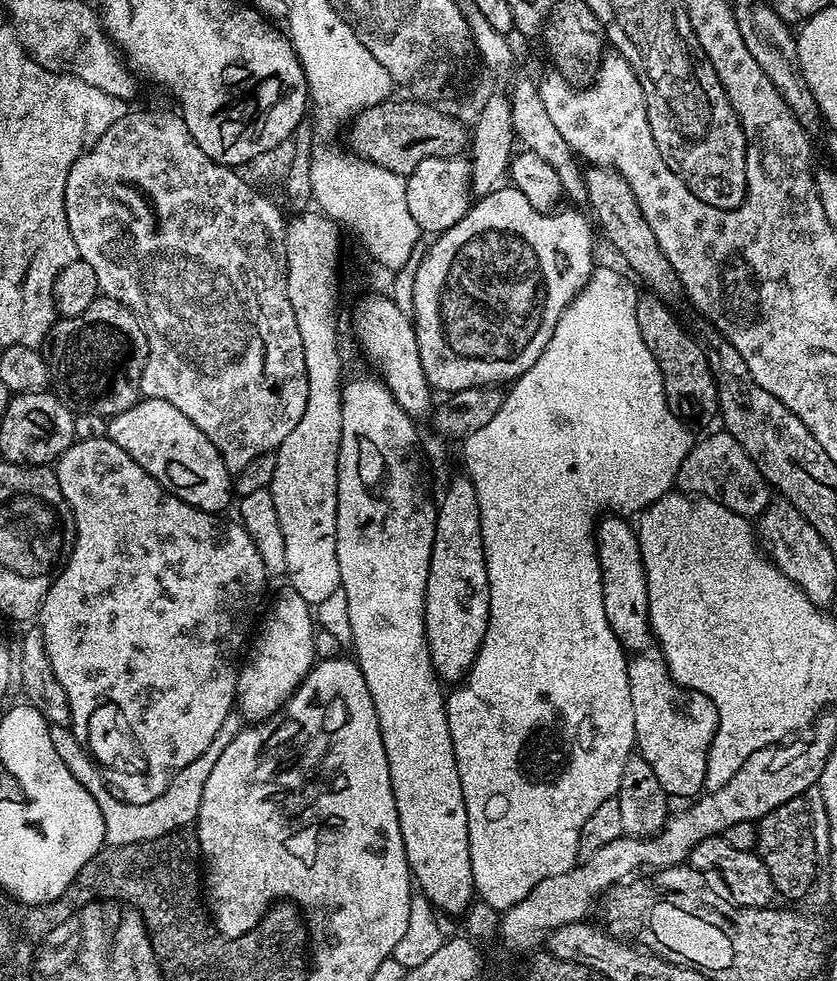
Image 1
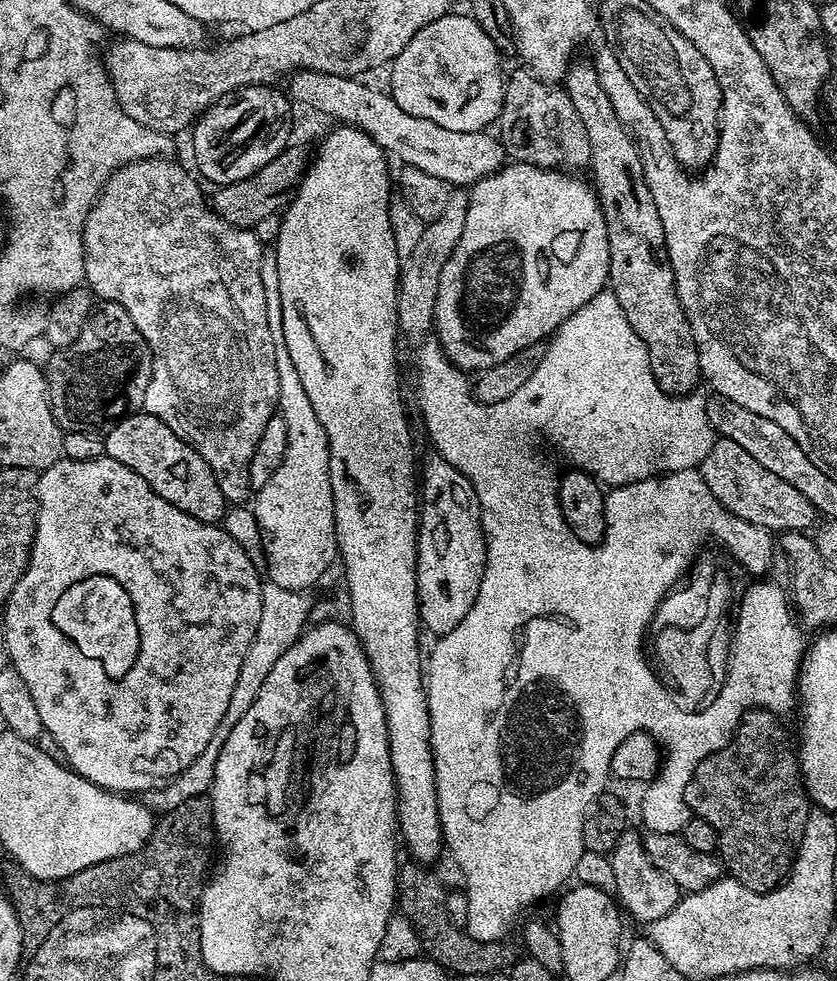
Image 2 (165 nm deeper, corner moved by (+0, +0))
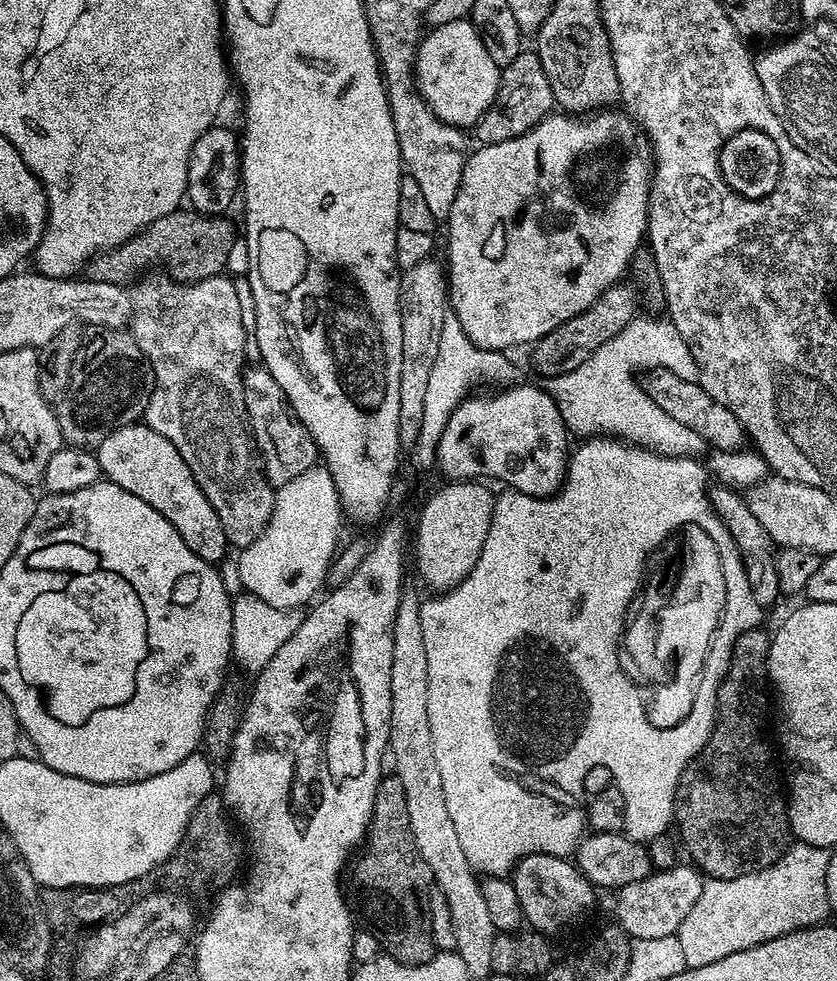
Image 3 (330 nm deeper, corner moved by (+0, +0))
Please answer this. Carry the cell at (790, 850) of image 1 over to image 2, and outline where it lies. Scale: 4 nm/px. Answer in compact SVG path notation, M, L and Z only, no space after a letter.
M749 710L736 728L728 744L714 754L702 758L692 772L686 786L684 800L693 817L705 819L717 832L718 859L733 881L751 892L768 892L788 879L796 853L806 830L810 811L808 791L800 776L800 766L795 755L782 754L780 739L784 732L775 715L767 710Z

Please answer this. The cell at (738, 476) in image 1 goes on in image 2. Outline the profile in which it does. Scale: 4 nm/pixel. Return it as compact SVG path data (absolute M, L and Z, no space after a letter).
M717 438L714 446L710 446L710 454L706 454L698 466L698 471L710 488L710 493L730 514L754 526L766 528L772 534L804 532L817 523L816 507L808 501L806 494L802 494L802 490L794 490L794 486L778 478L778 474L770 474L770 470L766 470L766 466L760 465L746 450L742 450L738 442Z

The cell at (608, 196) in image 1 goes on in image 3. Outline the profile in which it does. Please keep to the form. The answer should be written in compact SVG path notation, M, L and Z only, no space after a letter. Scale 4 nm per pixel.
M522 50L514 62L510 62L500 73L500 85L493 104L482 114L474 127L477 141L480 144L497 144L510 138L518 138L526 134L540 120L553 111L554 101L550 82L542 70L542 62L535 51Z

